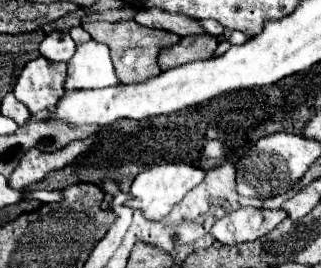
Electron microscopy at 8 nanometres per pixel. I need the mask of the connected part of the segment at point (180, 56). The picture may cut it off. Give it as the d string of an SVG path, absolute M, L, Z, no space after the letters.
M183 36L177 44L167 46L159 56L157 62L161 66L161 72L193 62L193 60L207 60L213 56L217 48L217 38L211 36Z

